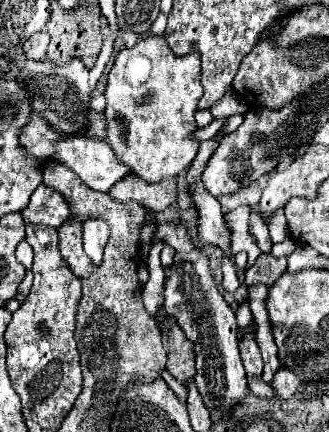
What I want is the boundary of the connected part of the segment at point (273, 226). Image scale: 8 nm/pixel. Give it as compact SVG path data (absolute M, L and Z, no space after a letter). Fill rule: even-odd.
M275 210L273 216L265 218L267 226L269 226L269 232L271 232L271 240L273 242L283 242L289 238L289 230L287 230L287 220L285 220L285 214L283 210Z

